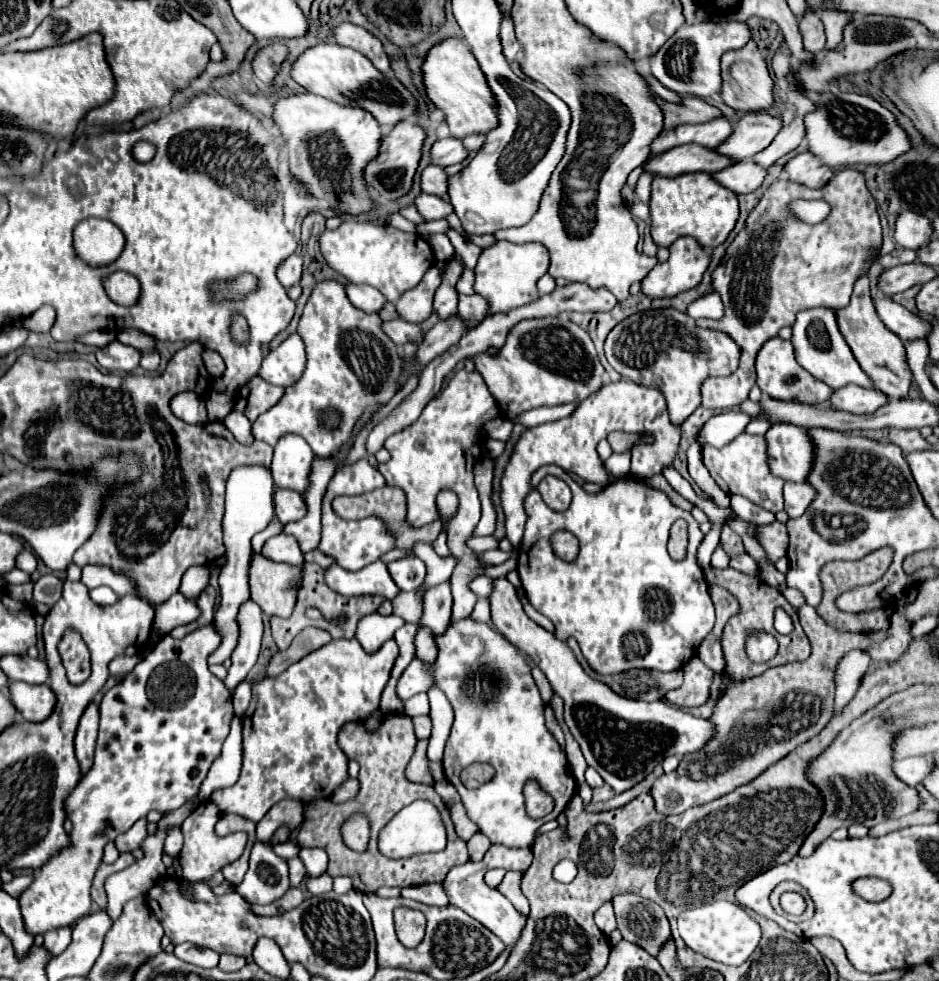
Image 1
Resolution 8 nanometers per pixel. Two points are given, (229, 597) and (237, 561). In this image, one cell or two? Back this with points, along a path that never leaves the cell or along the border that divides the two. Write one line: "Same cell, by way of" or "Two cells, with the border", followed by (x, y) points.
Same cell, by way of (239, 581)

